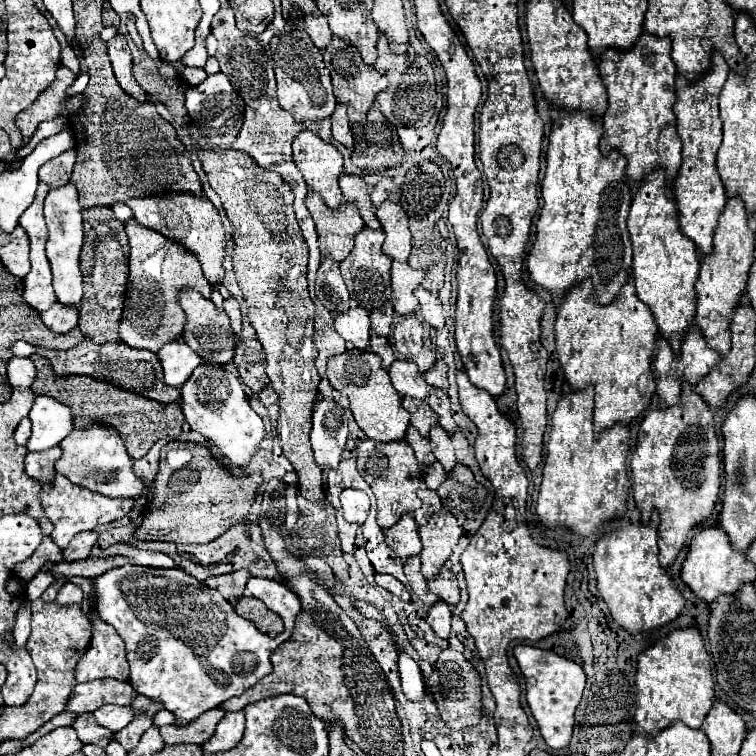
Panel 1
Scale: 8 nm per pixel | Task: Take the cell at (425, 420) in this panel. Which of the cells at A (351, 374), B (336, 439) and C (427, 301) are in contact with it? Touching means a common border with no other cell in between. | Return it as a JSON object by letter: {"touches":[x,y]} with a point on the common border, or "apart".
{"A":{"touches":[406,410]},"B":"apart","C":"apart"}

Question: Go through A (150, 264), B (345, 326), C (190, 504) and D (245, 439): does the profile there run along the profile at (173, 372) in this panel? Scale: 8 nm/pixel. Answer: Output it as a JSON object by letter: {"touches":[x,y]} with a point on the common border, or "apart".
{"A":{"touches":[167,344]},"B":"apart","C":"apart","D":{"touches":[191,374]}}

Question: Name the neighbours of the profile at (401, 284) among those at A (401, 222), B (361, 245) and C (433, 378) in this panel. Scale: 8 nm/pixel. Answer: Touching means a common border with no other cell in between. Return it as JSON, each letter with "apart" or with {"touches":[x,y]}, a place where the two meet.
{"A":{"touches":[399,261]},"B":{"touches":[389,280]},"C":"apart"}

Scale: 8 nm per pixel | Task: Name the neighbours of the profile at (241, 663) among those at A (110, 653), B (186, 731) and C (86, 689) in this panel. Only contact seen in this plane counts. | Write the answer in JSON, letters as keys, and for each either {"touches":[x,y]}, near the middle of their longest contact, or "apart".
{"A":{"touches":[120,638]},"B":{"touches":[197,716]},"C":{"touches":[132,686]}}

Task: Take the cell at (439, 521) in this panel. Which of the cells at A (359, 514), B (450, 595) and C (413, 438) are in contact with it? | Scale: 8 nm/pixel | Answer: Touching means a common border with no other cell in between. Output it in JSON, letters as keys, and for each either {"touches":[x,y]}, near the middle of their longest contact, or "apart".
{"A":"apart","B":{"touches":[437,574]},"C":"apart"}

